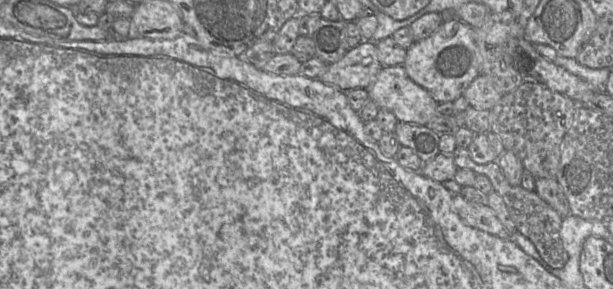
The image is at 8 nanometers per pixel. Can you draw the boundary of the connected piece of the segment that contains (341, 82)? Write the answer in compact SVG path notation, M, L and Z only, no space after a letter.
M362 41L338 61L329 64L327 71L317 79L340 90L368 89L383 66L378 59L377 42Z

